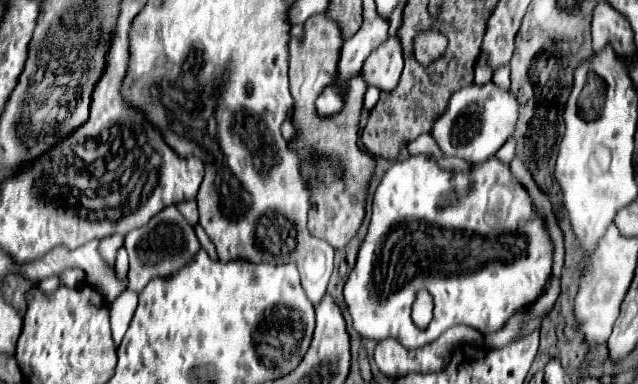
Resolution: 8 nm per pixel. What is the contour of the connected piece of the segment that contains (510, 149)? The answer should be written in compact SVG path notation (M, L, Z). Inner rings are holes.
M508 140L502 148L500 148L500 152L496 154L500 160L504 160L506 164L508 162L512 162L514 160L514 156L516 156L516 140Z

